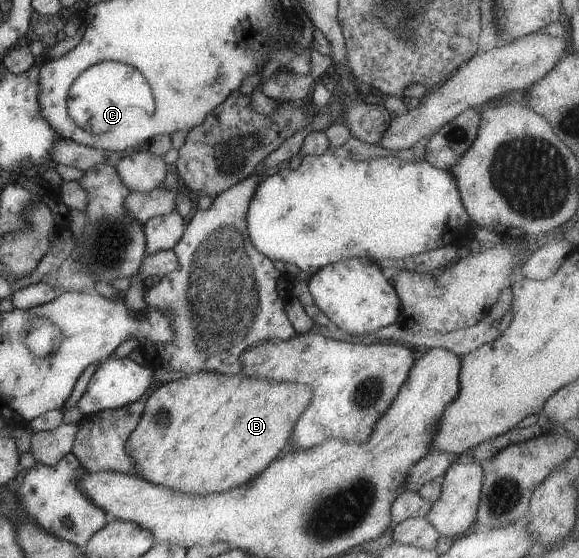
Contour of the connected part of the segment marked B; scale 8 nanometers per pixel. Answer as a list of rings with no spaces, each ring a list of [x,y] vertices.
[[[196,371],[164,383],[148,395],[140,421],[124,446],[136,465],[136,474],[148,483],[180,493],[220,493],[259,475],[280,455],[312,395],[312,387],[300,383]]]

